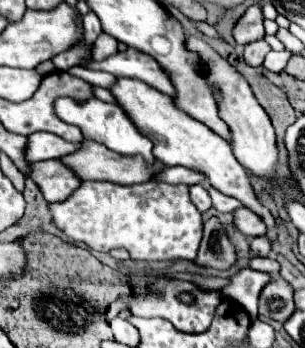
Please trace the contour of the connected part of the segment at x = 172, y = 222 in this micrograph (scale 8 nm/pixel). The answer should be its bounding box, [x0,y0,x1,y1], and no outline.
[50,180,202,260]

